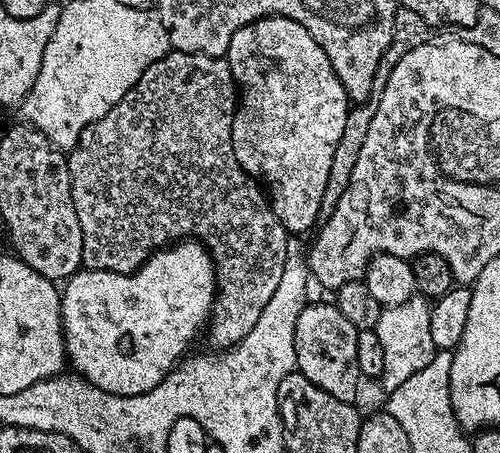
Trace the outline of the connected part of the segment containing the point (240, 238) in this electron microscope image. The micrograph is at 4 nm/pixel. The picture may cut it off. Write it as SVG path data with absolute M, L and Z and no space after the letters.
M170 51L162 59L158 59L147 71L142 75L142 79L138 79L138 83L135 87L124 96L118 104L115 105L112 110L106 115L102 115L102 119L98 119L94 123L90 123L82 131L82 135L78 139L78 143L67 154L68 158L68 170L70 171L70 183L72 184L72 198L74 199L74 211L78 215L78 223L82 227L82 262L88 269L116 269L119 266L120 253L124 253L132 244L135 243L139 237L144 237L148 233L148 225L157 225L160 229L165 229L168 233L184 233L180 235L191 235L195 240L201 242L205 249L208 250L212 263L214 266L214 313L216 311L216 345L220 351L228 351L233 347L239 346L247 336L248 332L258 323L258 317L262 315L262 309L266 307L266 303L270 303L270 295L274 295L274 287L278 287L278 279L282 279L282 267L286 263L286 255L288 254L288 246L290 244L290 234L288 230L282 227L280 220L274 215L271 204L266 196L265 190L261 188L257 182L253 181L251 175L244 170L238 163L238 159L234 159L234 147L232 146L232 118L236 116L238 108L238 86L235 81L232 80L232 72L228 69L227 60L218 57L207 57L201 53L178 53Z

